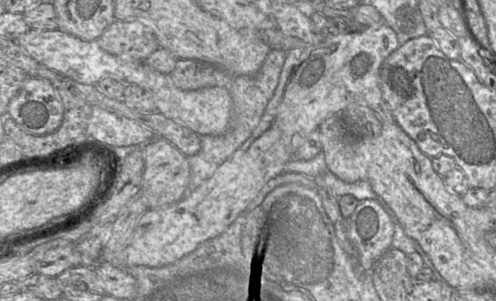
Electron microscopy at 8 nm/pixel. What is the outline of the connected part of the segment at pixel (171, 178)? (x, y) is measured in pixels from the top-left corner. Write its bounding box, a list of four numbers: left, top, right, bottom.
[141,137,191,208]

